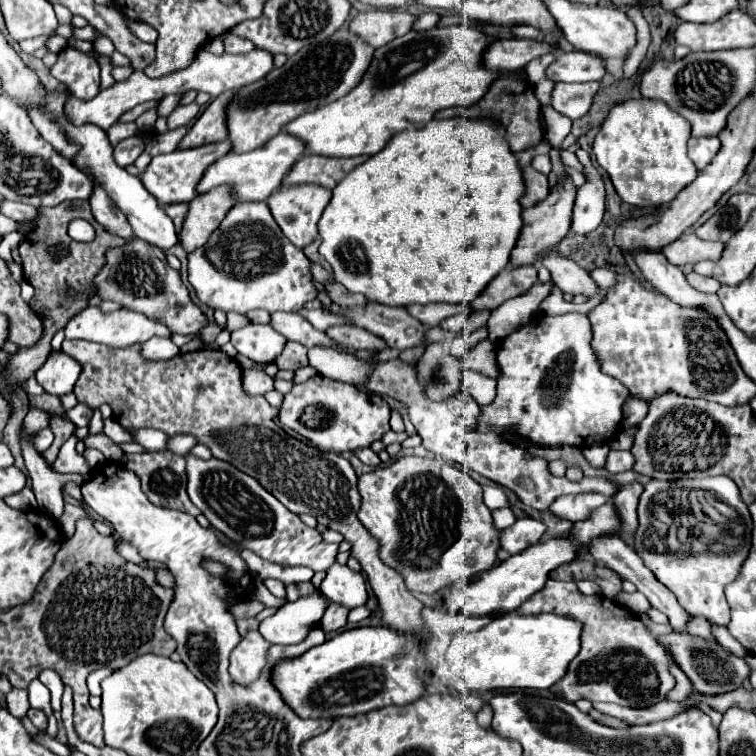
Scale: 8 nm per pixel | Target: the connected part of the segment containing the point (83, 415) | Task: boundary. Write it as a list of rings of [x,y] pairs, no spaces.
[[[77,403],[73,409],[67,411],[67,417],[71,419],[71,423],[75,423],[77,427],[87,427],[91,417],[93,417],[93,409],[83,405],[83,403]]]

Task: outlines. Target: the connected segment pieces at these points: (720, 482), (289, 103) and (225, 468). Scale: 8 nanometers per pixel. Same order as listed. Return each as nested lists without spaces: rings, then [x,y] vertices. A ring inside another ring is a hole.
[[[727,475],[707,477],[707,479],[679,479],[679,481],[659,481],[651,479],[645,485],[645,491],[639,499],[639,529],[635,535],[635,551],[643,557],[645,565],[655,573],[655,577],[667,585],[681,607],[689,615],[705,617],[709,623],[727,625],[729,623],[729,605],[725,599],[725,585],[735,579],[747,551],[751,547],[751,515],[747,505],[739,495],[739,487],[735,481],[727,479]],[[647,533],[653,535],[653,543],[647,545]]]
[[[347,27],[337,29],[329,39],[307,45],[299,53],[291,55],[287,63],[273,69],[257,83],[245,85],[235,91],[227,103],[227,131],[231,141],[231,153],[245,153],[265,145],[273,139],[283,125],[295,117],[327,105],[339,97],[345,97],[353,87],[359,85],[373,57],[373,47],[367,47],[361,39],[355,39]]]
[[[185,455],[185,459],[189,477],[187,491],[191,501],[201,509],[215,529],[225,533],[239,547],[251,549],[259,557],[277,565],[303,565],[311,567],[313,571],[327,571],[335,563],[337,543],[321,541],[321,533],[317,529],[307,527],[295,513],[265,491],[259,481],[219,459],[201,461],[191,455]]]

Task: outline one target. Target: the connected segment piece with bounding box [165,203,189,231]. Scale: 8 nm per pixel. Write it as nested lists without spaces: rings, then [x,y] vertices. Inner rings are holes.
[[[177,203],[177,205],[167,205],[167,207],[165,207],[165,213],[173,219],[177,231],[179,231],[181,225],[183,225],[183,219],[185,219],[185,215],[187,215],[187,209],[189,209],[189,207],[187,207],[185,203]]]

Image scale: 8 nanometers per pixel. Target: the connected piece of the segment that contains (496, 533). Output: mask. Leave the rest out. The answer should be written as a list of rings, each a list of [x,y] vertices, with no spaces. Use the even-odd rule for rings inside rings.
[[[403,455],[397,457],[391,465],[377,467],[375,471],[361,475],[357,485],[361,495],[359,521],[377,539],[379,559],[405,579],[409,591],[435,593],[447,585],[467,581],[469,577],[493,567],[497,551],[501,549],[501,529],[493,525],[491,511],[483,503],[481,485],[467,473],[459,471],[443,459]]]

